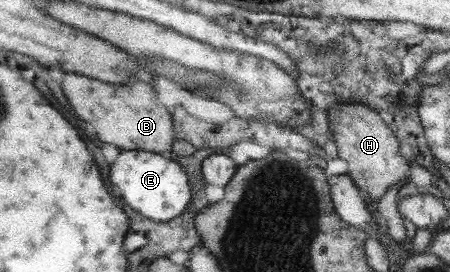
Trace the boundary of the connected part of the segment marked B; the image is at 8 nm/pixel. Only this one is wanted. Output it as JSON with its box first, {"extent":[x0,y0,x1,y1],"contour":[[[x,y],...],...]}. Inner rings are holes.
{"extent":[61,75,176,154],"contour":[[[63,75],[61,87],[67,93],[67,99],[75,109],[75,113],[83,121],[95,127],[99,141],[113,143],[125,151],[143,149],[143,151],[159,151],[161,154],[171,153],[171,145],[176,136],[171,125],[171,115],[157,101],[157,93],[151,85],[135,79],[129,87],[125,85],[113,87],[95,79],[89,81],[87,77],[81,75]],[[123,105],[125,105],[125,115],[123,115]]]}

